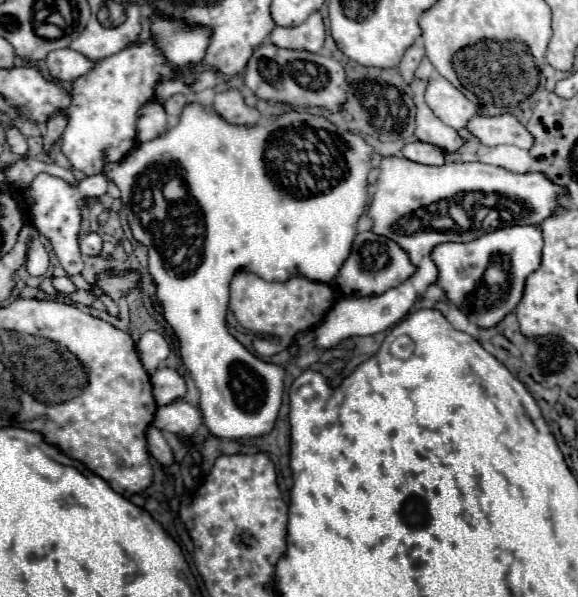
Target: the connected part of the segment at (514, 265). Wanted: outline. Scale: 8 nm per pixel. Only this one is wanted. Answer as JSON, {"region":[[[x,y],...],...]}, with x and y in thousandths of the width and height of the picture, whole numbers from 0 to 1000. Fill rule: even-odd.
{"region":[[[886,377],[858,384],[810,407],[761,407],[747,420],[747,437],[758,447],[754,477],[772,491],[772,501],[813,528],[813,538],[834,551],[858,548],[879,524],[893,518],[903,501],[907,474],[917,457],[934,447],[938,430],[938,387],[920,377]],[[869,424],[869,444],[875,471],[858,481],[837,474],[837,454],[851,441],[851,427]]]}

